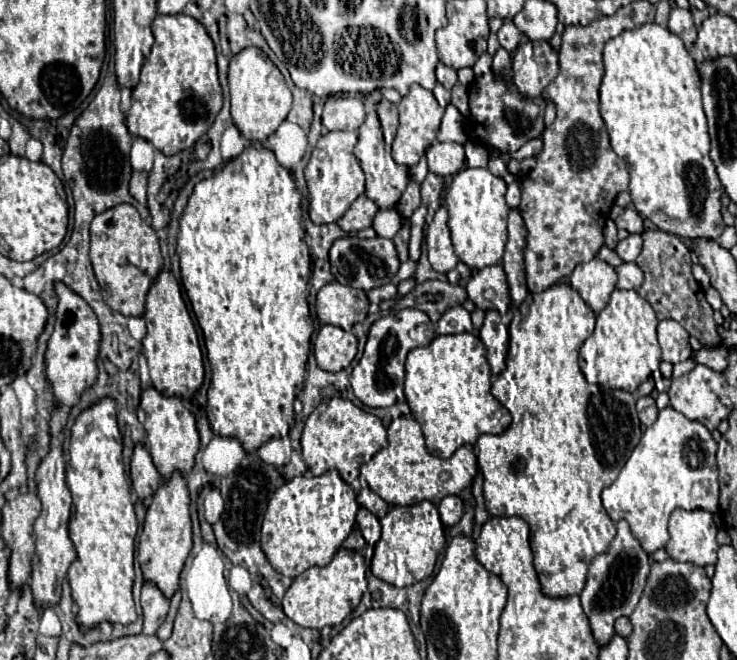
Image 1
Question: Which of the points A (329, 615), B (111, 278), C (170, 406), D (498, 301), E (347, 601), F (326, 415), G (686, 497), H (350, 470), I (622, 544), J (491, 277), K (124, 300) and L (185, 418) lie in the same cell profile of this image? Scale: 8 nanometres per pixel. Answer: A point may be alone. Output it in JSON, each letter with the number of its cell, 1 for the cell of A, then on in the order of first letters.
{"A":1,"B":2,"C":3,"D":4,"E":1,"F":5,"G":6,"H":5,"I":7,"J":4,"K":2,"L":3}

